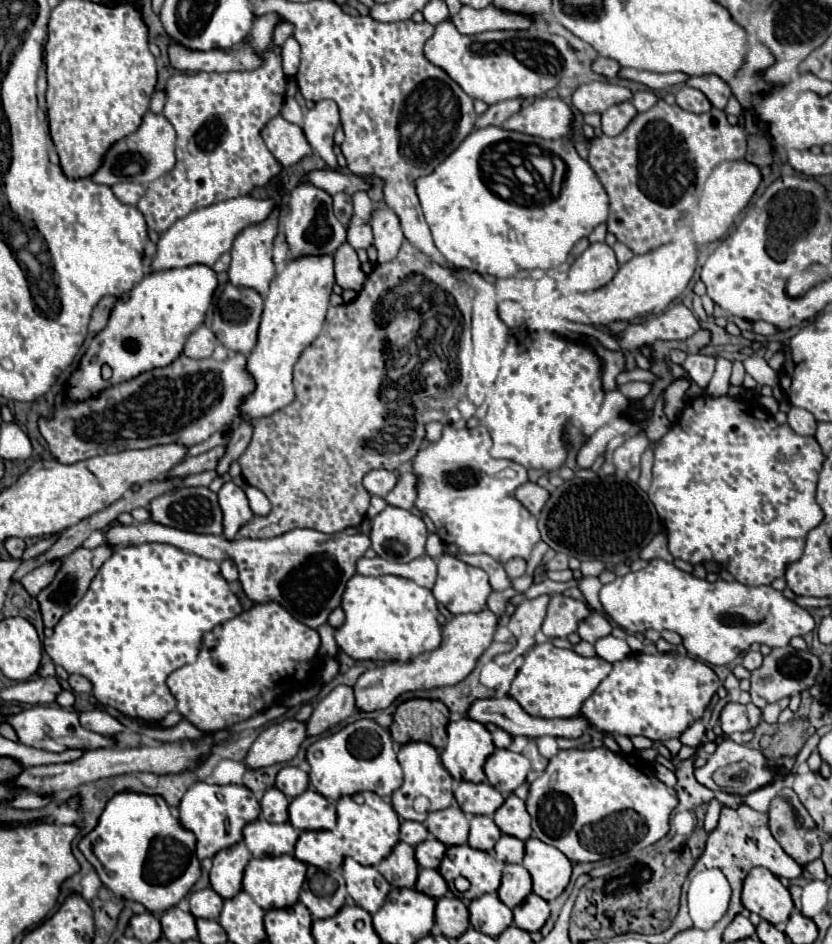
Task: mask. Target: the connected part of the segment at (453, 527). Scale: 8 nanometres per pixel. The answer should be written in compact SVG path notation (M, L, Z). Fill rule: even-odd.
M447 423L441 439L427 443L413 457L413 473L417 475L415 505L435 523L441 541L455 545L459 553L487 553L499 563L513 557L527 561L541 539L537 517L515 499L515 489L529 481L527 469L515 461L493 459L489 449L491 435L485 425L455 427Z

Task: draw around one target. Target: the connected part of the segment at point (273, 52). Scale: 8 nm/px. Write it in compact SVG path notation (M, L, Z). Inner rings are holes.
M283 21L273 31L273 41L267 51L261 55L261 65L253 71L229 71L229 73L177 73L169 77L165 85L165 107L163 115L171 121L177 131L175 157L177 163L163 177L147 183L147 191L137 203L137 209L143 213L149 229L163 235L177 219L189 215L195 209L209 207L213 203L249 195L255 187L265 187L275 177L281 175L283 165L275 159L275 155L267 149L261 137L261 129L281 113L281 105L285 101L287 77L281 67L281 45L287 37L293 35L291 23Z

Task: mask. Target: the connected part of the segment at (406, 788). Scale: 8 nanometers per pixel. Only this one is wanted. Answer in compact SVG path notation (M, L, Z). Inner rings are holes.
M411 741L411 743L401 745L399 763L403 767L405 781L393 793L391 805L393 805L393 809L397 811L397 815L401 819L411 819L411 821L419 821L419 823L425 821L427 813L417 813L413 809L413 799L419 797L419 795L425 795L431 801L431 811L447 809L451 805L451 801L453 801L453 777L447 773L447 769L443 769L441 757L439 757L439 753L433 745L427 745L427 743L421 743L421 741Z

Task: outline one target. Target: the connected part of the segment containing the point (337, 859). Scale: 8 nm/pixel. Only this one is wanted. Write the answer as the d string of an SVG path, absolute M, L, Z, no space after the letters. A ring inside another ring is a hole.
M331 831L323 833L301 833L295 843L295 853L299 861L321 867L339 869L343 863L343 843Z

